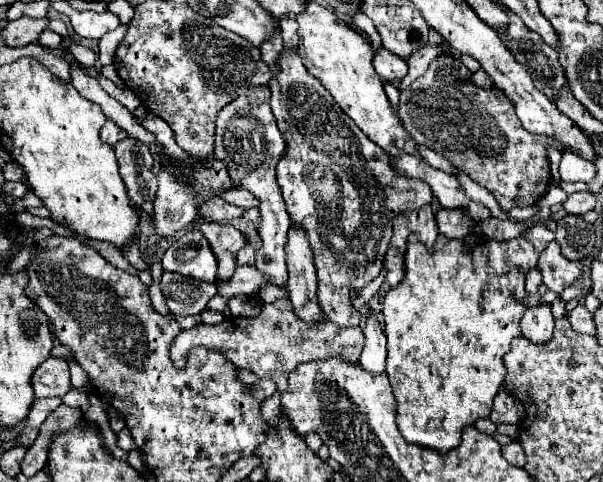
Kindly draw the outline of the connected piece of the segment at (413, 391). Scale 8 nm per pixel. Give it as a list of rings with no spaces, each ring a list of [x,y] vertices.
[[[533,225],[529,227],[523,235],[507,241],[493,241],[493,239],[481,239],[473,247],[467,247],[463,239],[449,239],[445,235],[439,235],[433,251],[429,251],[423,243],[417,241],[415,233],[409,235],[407,239],[407,249],[405,249],[405,277],[397,287],[391,287],[385,295],[383,303],[383,315],[385,315],[385,335],[387,335],[387,375],[391,381],[393,397],[397,401],[397,427],[401,435],[405,437],[407,443],[415,443],[421,447],[431,447],[435,451],[447,453],[449,449],[457,447],[461,441],[461,431],[467,425],[473,425],[481,417],[489,417],[493,409],[493,397],[501,389],[501,381],[505,379],[505,365],[503,365],[503,355],[509,351],[511,339],[521,335],[521,317],[527,311],[527,305],[521,301],[527,297],[525,291],[525,275],[537,265],[539,253],[555,239],[555,233],[549,231],[545,225]]]

